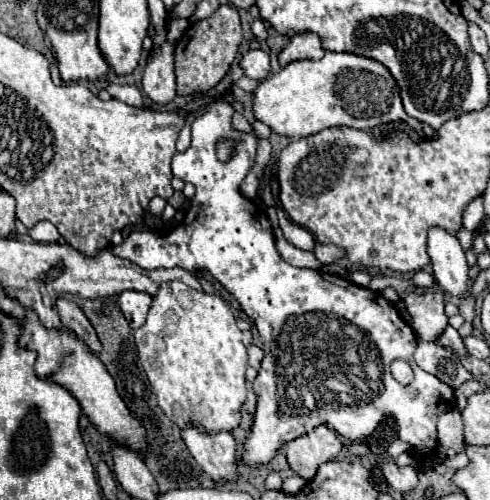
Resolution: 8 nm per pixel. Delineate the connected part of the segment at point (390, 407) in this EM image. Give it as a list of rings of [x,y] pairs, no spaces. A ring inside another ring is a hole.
[[[212,101],[204,105],[202,115],[192,121],[192,145],[184,153],[176,153],[172,159],[174,177],[182,179],[184,183],[194,183],[196,187],[184,221],[166,235],[154,231],[132,231],[120,245],[108,245],[108,249],[122,259],[130,259],[142,269],[160,269],[176,265],[190,273],[194,273],[194,269],[208,271],[224,285],[224,289],[254,321],[262,339],[264,359],[254,381],[258,407],[254,417],[254,429],[244,441],[246,465],[254,467],[268,463],[284,443],[304,435],[306,431],[312,431],[312,427],[320,423],[328,423],[342,437],[358,441],[358,457],[370,451],[366,439],[382,423],[396,423],[398,439],[408,443],[418,459],[432,455],[438,445],[436,419],[442,413],[454,409],[454,389],[450,385],[444,385],[438,377],[422,371],[414,363],[412,355],[416,349],[416,335],[412,327],[398,315],[396,307],[388,299],[384,299],[384,295],[358,287],[348,279],[332,273],[292,267],[280,257],[274,245],[268,215],[240,193],[240,183],[254,165],[258,139],[252,133],[246,135],[234,131],[230,123],[232,113],[232,105],[224,101]],[[216,137],[238,137],[238,145],[228,163],[222,163],[216,157]],[[394,359],[406,359],[414,369],[414,381],[410,385],[400,385],[392,377],[390,363]]]

